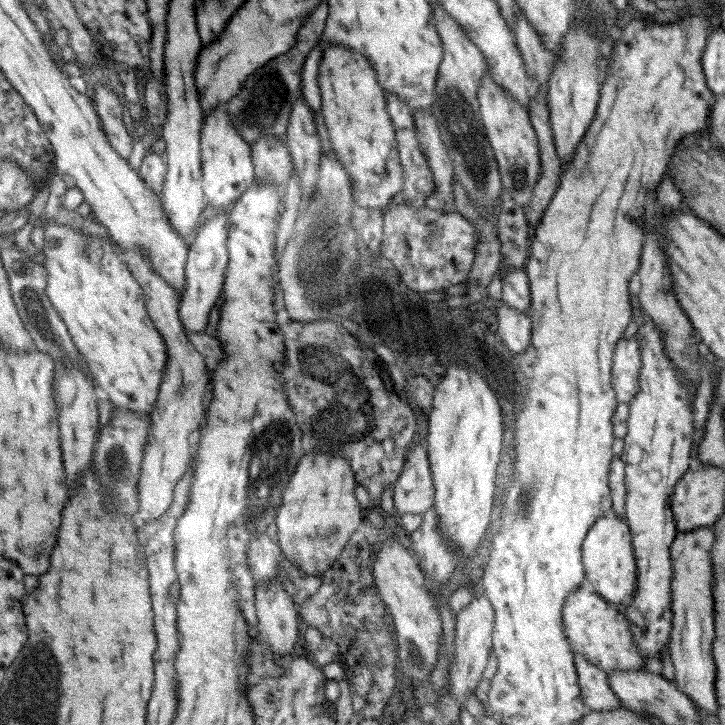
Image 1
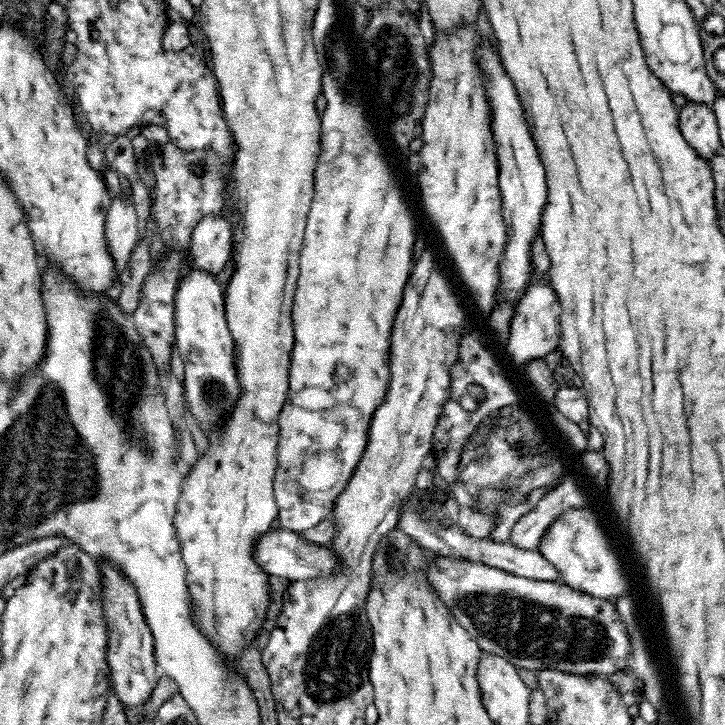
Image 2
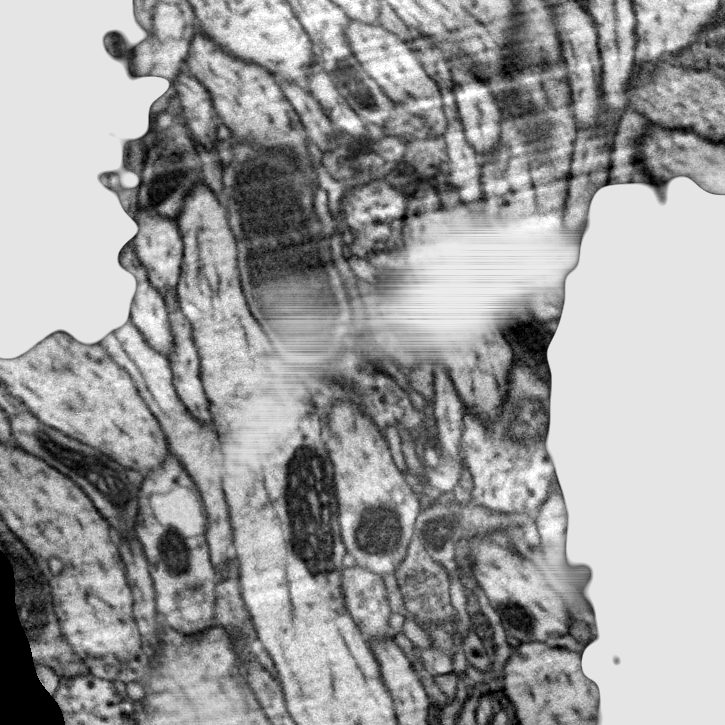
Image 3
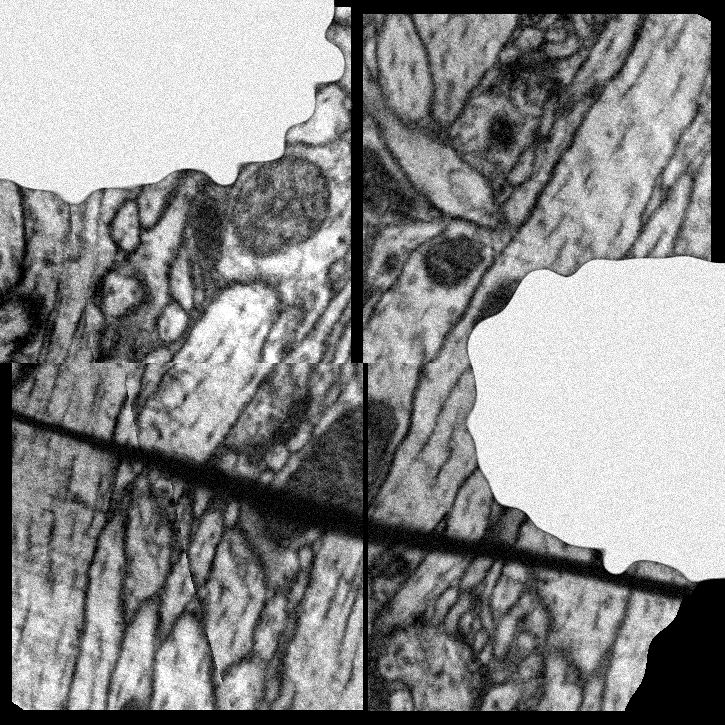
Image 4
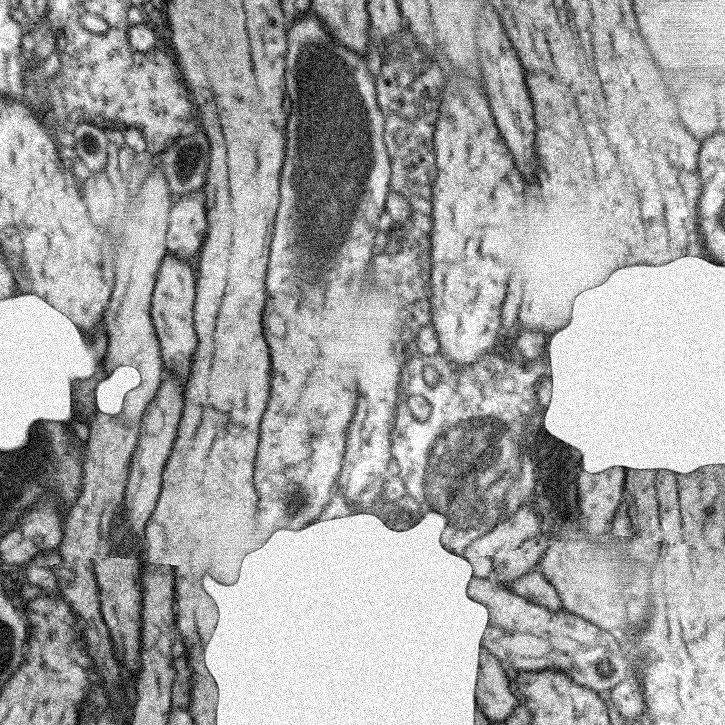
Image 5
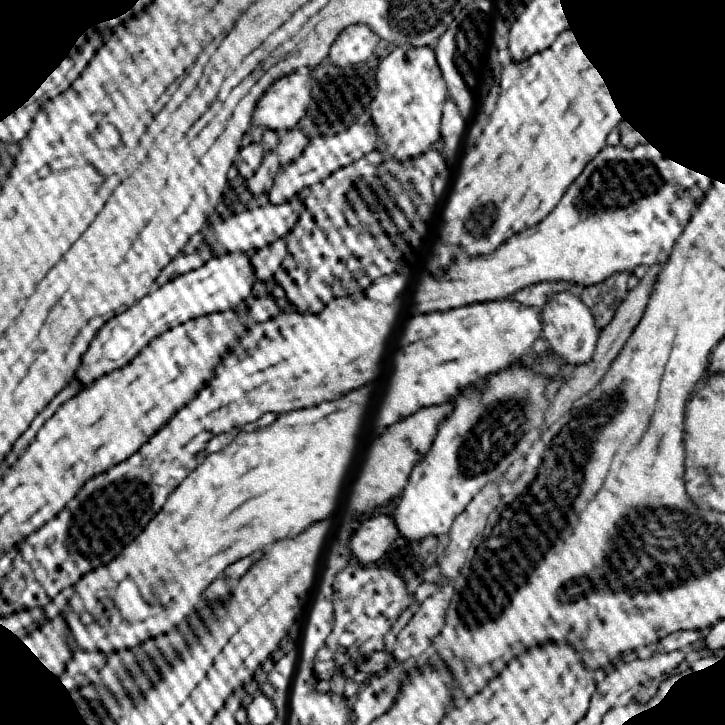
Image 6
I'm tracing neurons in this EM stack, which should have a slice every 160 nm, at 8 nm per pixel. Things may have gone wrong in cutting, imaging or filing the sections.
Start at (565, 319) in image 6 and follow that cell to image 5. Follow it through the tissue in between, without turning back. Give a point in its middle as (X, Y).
(530, 638)

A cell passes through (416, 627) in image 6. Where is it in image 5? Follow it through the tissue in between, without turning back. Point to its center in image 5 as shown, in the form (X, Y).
(99, 192)

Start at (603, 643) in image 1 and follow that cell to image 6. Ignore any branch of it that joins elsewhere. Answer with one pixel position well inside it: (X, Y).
(407, 112)

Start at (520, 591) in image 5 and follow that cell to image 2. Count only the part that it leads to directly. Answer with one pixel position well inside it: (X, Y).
(446, 541)

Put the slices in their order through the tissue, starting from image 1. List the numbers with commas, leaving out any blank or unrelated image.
1, 3, 4, 5, 2, 6

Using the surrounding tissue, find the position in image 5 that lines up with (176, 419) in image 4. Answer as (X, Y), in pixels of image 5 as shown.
(484, 221)

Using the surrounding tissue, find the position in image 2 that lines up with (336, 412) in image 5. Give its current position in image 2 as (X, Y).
(366, 405)

